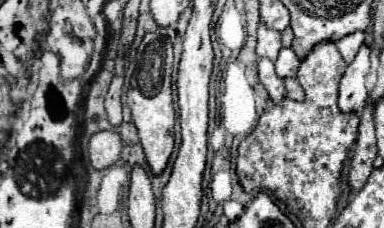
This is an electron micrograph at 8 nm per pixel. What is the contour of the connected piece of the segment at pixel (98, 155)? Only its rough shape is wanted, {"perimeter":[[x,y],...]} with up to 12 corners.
{"perimeter":[[116,131],[90,137],[94,169],[106,169],[120,159],[122,141]]}

